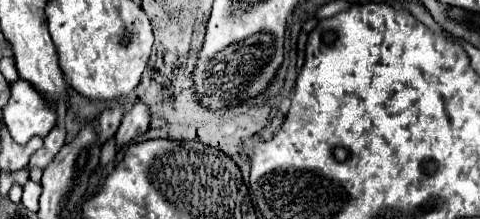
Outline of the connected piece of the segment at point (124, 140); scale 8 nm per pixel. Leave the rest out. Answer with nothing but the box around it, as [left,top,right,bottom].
[115,103,151,149]

